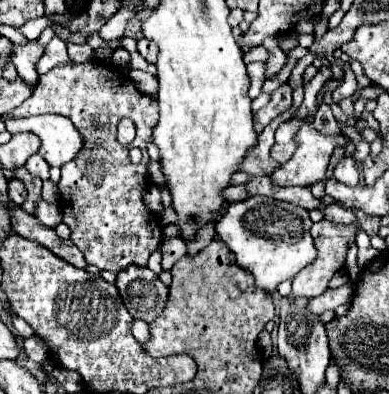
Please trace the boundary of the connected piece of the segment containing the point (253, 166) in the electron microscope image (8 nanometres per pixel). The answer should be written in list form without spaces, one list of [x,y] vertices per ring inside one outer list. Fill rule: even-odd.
[[[297,87],[293,91],[293,104],[291,109],[287,109],[285,113],[281,113],[277,119],[273,119],[265,129],[263,133],[259,135],[259,145],[255,147],[255,151],[251,151],[251,155],[247,155],[247,159],[243,161],[243,167],[241,171],[247,173],[250,176],[267,176],[273,175],[275,169],[279,169],[281,165],[275,163],[271,159],[271,147],[273,147],[273,135],[275,135],[275,129],[289,121],[297,111],[299,107],[303,105],[304,87]]]

